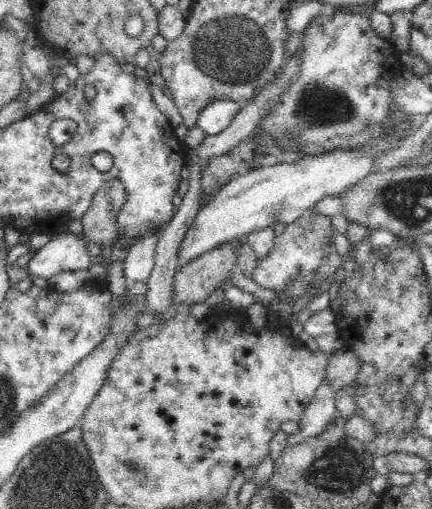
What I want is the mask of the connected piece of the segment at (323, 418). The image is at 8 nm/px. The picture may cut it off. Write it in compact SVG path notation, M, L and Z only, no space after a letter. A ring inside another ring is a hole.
M324 377L323 383L316 389L314 399L309 401L308 407L300 416L298 430L289 435L287 447L294 447L310 436L320 435L328 424L335 420L339 415L338 408L335 406L336 393Z

